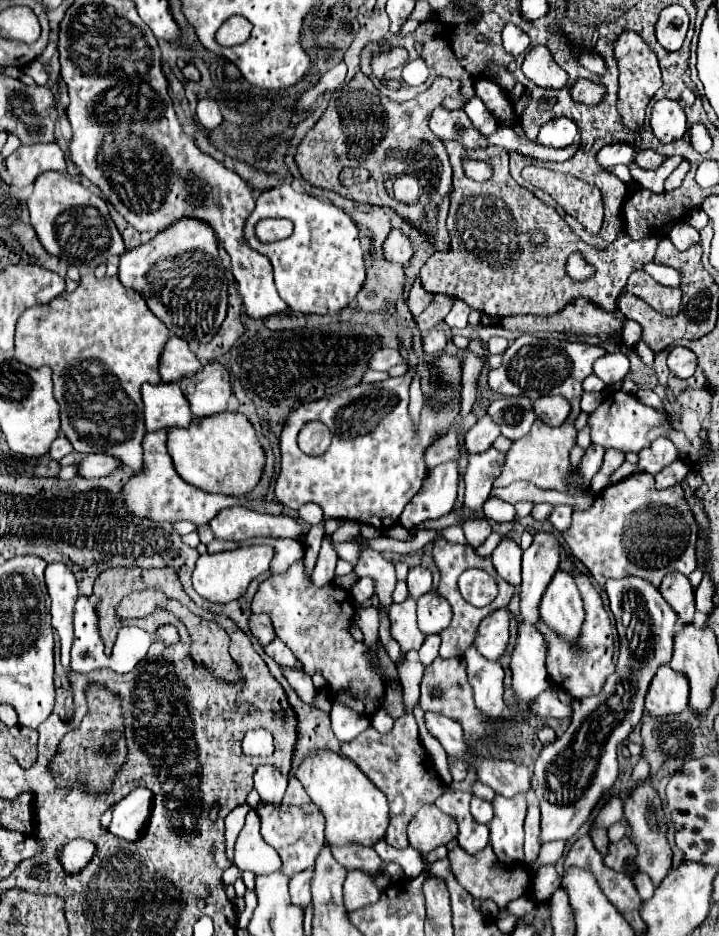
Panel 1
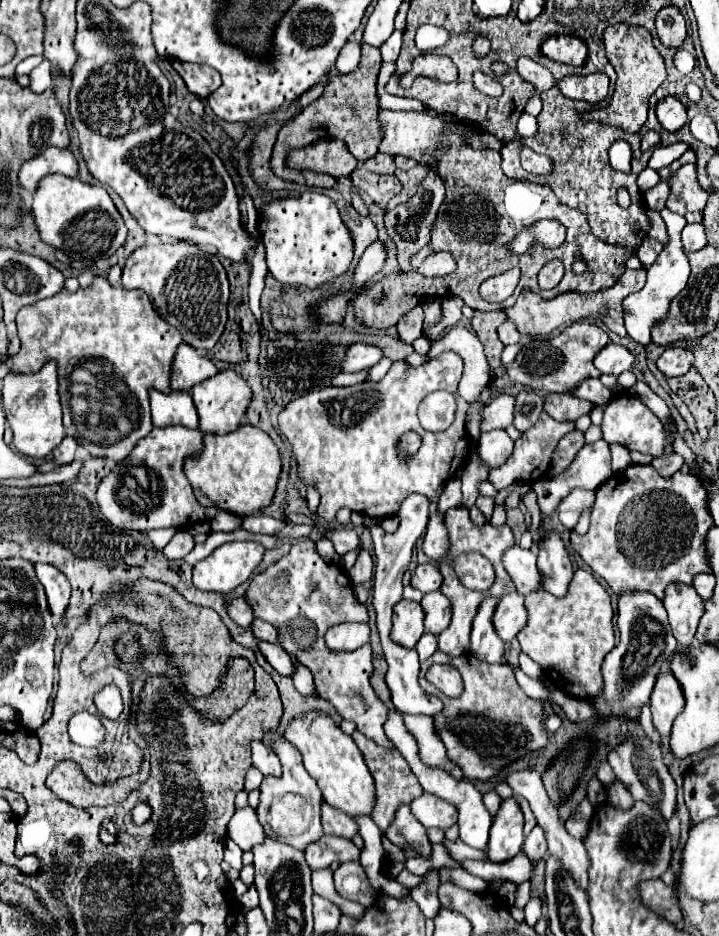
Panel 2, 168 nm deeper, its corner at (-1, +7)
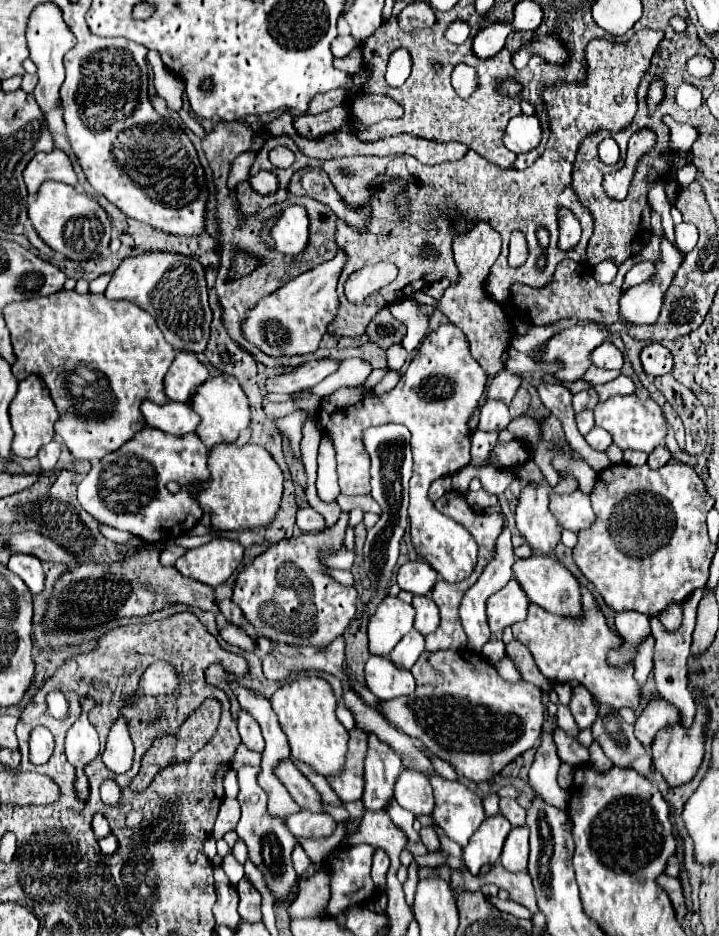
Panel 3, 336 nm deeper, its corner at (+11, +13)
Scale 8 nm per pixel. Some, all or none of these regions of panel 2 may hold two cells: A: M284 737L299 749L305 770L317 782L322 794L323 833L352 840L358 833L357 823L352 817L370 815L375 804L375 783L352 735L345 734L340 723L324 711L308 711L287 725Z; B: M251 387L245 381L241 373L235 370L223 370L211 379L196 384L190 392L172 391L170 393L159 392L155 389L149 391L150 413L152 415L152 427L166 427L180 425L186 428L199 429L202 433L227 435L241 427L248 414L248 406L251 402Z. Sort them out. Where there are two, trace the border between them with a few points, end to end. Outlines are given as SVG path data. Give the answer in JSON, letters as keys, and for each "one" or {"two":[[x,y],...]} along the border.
{"A":{"two":[[323,802],[334,806],[351,817]]},"B":{"two":[[190,392],[198,415],[198,428]]}}

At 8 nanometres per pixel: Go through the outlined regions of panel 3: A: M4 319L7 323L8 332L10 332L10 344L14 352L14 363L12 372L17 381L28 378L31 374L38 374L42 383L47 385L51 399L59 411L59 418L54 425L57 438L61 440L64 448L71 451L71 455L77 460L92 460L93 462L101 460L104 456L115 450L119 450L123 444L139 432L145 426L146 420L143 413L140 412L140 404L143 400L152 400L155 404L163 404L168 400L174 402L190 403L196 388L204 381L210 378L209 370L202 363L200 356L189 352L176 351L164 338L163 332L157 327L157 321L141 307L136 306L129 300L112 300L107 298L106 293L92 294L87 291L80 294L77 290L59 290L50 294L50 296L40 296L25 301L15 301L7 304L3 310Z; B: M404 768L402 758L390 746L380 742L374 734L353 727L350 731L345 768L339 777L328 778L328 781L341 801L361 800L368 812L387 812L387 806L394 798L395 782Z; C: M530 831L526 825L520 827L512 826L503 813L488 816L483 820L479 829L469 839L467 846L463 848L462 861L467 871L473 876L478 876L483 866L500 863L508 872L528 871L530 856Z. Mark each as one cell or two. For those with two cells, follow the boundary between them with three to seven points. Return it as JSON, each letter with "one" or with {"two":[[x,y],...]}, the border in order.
{"A":{"two":[[176,351],[163,376],[163,390],[168,399]]},"B":{"two":[[368,734],[367,744],[369,748],[364,761],[365,787],[363,789],[363,800]]},"C":{"two":[[514,827],[507,834],[503,842],[499,857],[500,862]]}}

